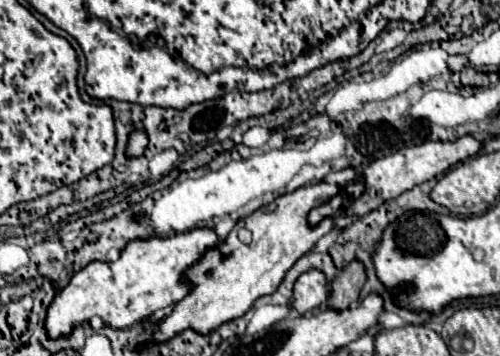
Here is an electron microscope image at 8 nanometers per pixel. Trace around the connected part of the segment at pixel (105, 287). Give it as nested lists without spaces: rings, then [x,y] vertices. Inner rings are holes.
[[[192,229],[188,233],[176,233],[170,237],[130,241],[124,247],[120,259],[114,263],[88,263],[60,293],[56,293],[48,305],[44,321],[48,339],[68,337],[76,325],[88,323],[94,315],[98,315],[108,327],[126,329],[144,321],[158,309],[178,303],[190,291],[190,285],[182,277],[184,269],[196,263],[208,247],[218,243],[220,239],[212,229]]]

